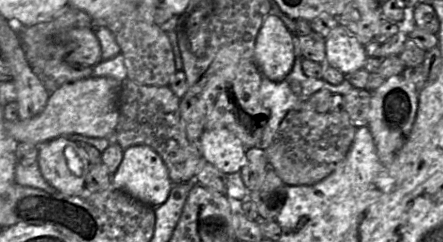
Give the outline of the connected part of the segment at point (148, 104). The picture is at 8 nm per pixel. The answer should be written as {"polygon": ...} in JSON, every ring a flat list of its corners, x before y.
{"polygon":[[125,80,121,83,118,95,119,120,114,132,107,138,110,144,118,144,123,150,134,145,147,145,154,149,164,161,173,185,195,179,203,161,198,143,193,143,187,138,179,102,180,99,169,86,148,86,133,80]]}

